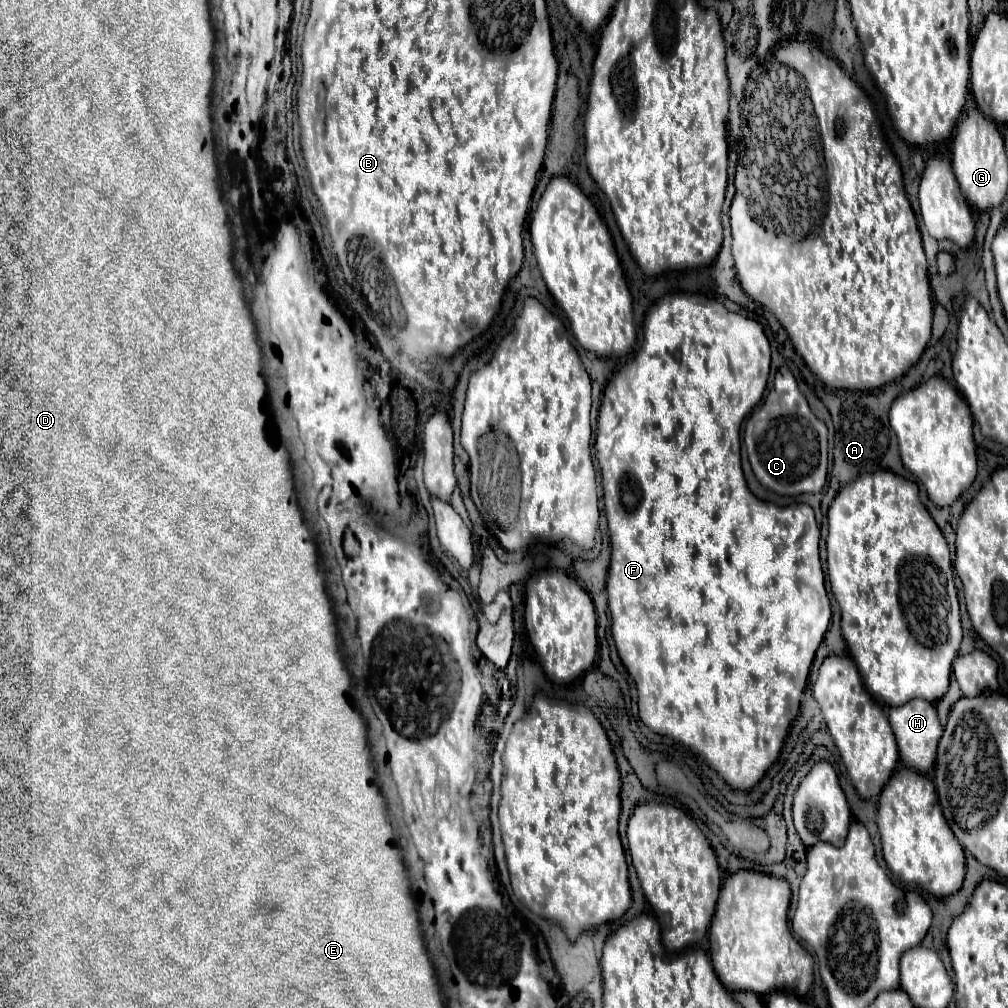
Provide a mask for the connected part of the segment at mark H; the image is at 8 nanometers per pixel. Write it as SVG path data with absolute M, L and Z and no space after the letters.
M914 698L914 700L906 702L904 706L890 708L888 718L890 718L890 726L894 730L896 742L898 742L902 762L906 766L922 772L922 774L928 774L934 768L936 748L938 748L938 742L942 738L942 724L938 720L938 712L936 712L934 704L922 702L920 698Z

